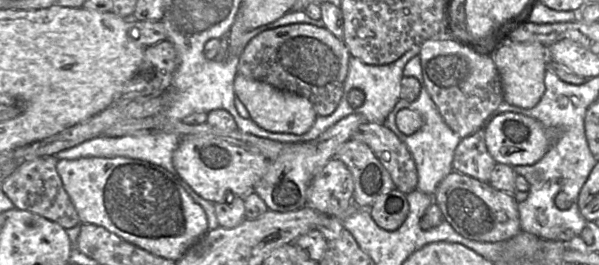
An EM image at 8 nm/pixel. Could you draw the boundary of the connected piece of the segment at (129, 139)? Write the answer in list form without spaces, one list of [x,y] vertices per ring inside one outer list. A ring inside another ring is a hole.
[[[150,132],[148,134],[139,135],[139,136],[120,136],[120,137],[109,137],[105,135],[98,136],[96,138],[84,141],[72,148],[62,150],[55,154],[54,156],[58,160],[75,160],[85,157],[105,157],[105,158],[114,158],[114,157],[128,157],[133,159],[140,159],[157,164],[165,168],[170,172],[180,186],[188,193],[188,195],[199,204],[206,213],[208,220],[208,230],[214,230],[219,226],[214,203],[205,200],[199,196],[189,184],[180,176],[178,171],[175,169],[173,164],[173,153],[177,149],[179,144],[179,138],[176,134],[173,133],[164,133],[164,132]]]

